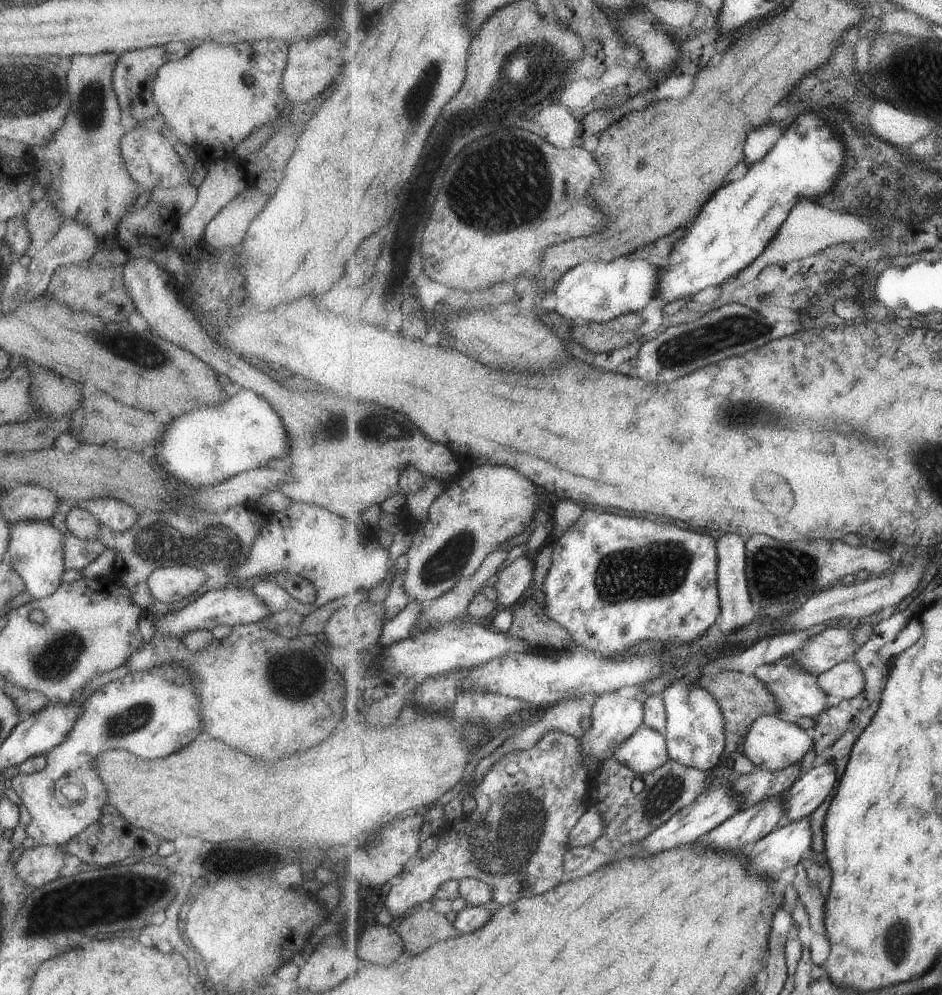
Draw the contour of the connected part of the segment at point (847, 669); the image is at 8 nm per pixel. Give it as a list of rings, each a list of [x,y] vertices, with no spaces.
[[[842,661],[819,675],[820,686],[830,695],[854,699],[865,691],[867,674],[858,661]]]

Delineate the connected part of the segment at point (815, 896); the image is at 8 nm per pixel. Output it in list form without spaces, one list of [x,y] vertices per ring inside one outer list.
[[[812,852],[796,869],[797,877],[793,879],[793,885],[799,890],[799,895],[806,902],[812,914],[812,926],[810,927],[816,933],[828,938],[826,924],[826,912],[834,880],[833,867],[827,852]]]

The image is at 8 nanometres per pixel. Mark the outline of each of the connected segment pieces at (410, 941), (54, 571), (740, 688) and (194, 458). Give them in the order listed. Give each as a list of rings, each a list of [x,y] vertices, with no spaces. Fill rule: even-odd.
[[[418,905],[406,916],[402,916],[402,919],[394,922],[394,926],[404,938],[405,950],[412,956],[426,952],[438,942],[452,940],[463,934],[448,920],[446,914],[433,909],[426,910]]]
[[[43,520],[18,521],[11,526],[9,545],[5,560],[22,577],[27,590],[33,597],[41,599],[52,594],[62,584],[66,569],[65,540],[52,523]]]
[[[723,670],[716,674],[703,675],[699,680],[701,685],[711,690],[713,695],[716,695],[720,708],[724,712],[726,718],[727,732],[727,756],[729,763],[737,757],[738,748],[745,740],[754,726],[754,722],[758,718],[765,715],[782,714],[782,708],[779,708],[779,702],[776,695],[769,689],[769,686],[758,675],[750,675],[746,672]],[[735,754],[735,755],[734,755]]]
[[[242,389],[236,396],[228,397],[222,404],[202,407],[172,420],[161,444],[154,447],[153,451],[150,449],[148,454],[156,457],[165,471],[176,480],[190,488],[198,489],[220,484],[244,471],[268,467],[268,462],[278,458],[285,460],[290,452],[291,438],[281,416],[262,395],[250,389]]]

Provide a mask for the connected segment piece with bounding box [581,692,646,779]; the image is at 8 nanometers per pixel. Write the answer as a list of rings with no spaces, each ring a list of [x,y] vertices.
[[[619,692],[606,693],[594,699],[594,728],[581,738],[584,756],[586,756],[586,768],[595,779],[599,769],[603,766],[600,760],[608,761],[615,757],[614,752],[627,742],[642,726],[645,726],[646,700],[641,702],[635,697],[620,696]]]

